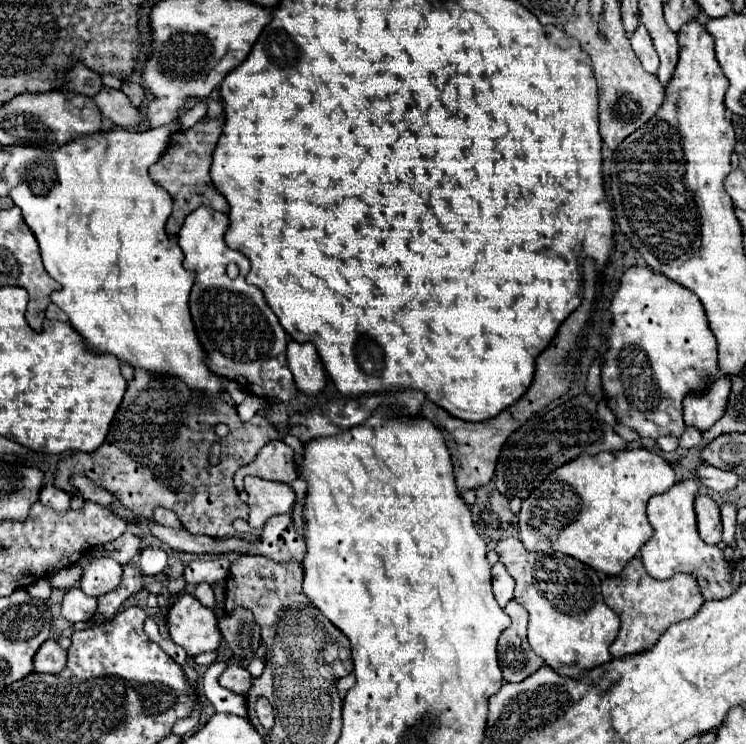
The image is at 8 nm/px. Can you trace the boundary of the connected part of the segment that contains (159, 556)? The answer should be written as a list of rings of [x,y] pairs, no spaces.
[[[146,546],[140,551],[140,569],[142,569],[144,575],[158,575],[158,573],[162,573],[167,561],[167,553],[159,547]]]

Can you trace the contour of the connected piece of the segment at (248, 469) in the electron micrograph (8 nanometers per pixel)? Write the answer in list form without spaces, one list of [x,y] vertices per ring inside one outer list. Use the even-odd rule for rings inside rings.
[[[272,441],[264,445],[264,449],[258,453],[258,457],[240,467],[234,475],[234,485],[238,491],[244,489],[242,479],[246,475],[256,475],[268,481],[280,481],[280,483],[292,483],[300,477],[296,463],[294,463],[294,451],[284,441]]]

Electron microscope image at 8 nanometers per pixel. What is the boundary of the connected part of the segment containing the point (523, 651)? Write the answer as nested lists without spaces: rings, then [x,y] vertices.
[[[510,601],[504,607],[504,613],[512,619],[510,627],[498,639],[498,663],[502,675],[510,683],[520,683],[534,671],[538,671],[544,661],[532,653],[528,639],[526,639],[526,625],[528,613],[516,601]]]

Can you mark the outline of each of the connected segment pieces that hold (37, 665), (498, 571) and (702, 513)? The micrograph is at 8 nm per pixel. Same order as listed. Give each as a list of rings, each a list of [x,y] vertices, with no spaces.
[[[48,639],[42,647],[40,647],[40,653],[36,653],[36,661],[34,661],[34,669],[40,671],[40,673],[60,673],[66,665],[66,657],[68,653],[54,641],[54,639]]]
[[[494,565],[492,567],[492,591],[494,591],[494,597],[496,601],[504,607],[512,597],[514,597],[514,581],[512,577],[508,577],[504,565]]]
[[[698,495],[694,501],[698,533],[706,543],[720,543],[722,541],[722,519],[720,519],[720,505],[708,497]]]

